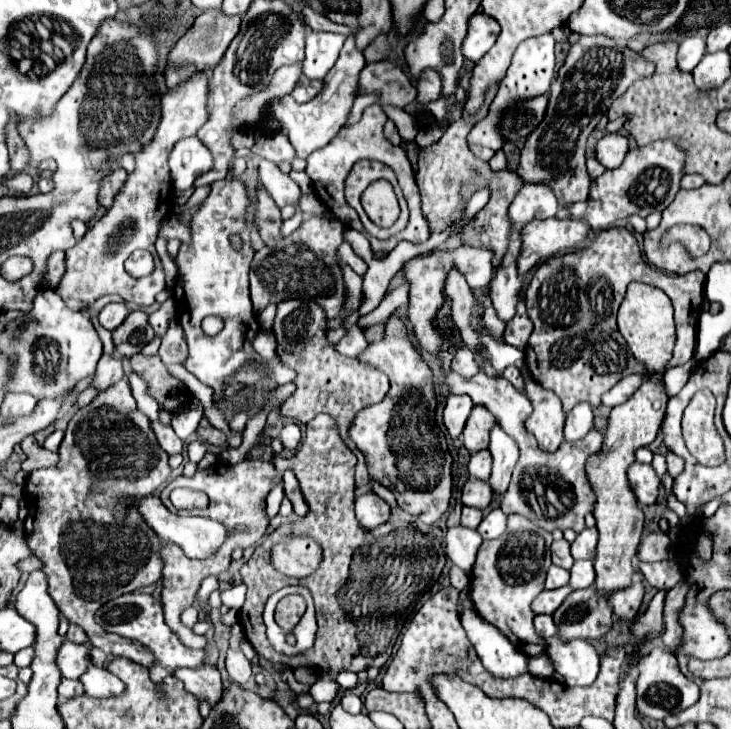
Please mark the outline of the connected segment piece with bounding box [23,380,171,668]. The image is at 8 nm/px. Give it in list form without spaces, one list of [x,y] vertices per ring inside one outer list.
[[[121,380],[71,418],[59,448],[59,464],[31,472],[23,492],[29,510],[25,518],[25,538],[33,554],[43,562],[43,572],[49,576],[49,594],[57,608],[69,618],[69,622],[85,630],[89,642],[95,648],[103,650],[107,656],[123,656],[147,668],[153,666],[153,654],[149,654],[149,650],[139,646],[139,642],[105,632],[97,622],[93,622],[93,616],[97,608],[101,608],[111,598],[135,592],[143,586],[151,586],[161,578],[163,560],[159,550],[167,542],[159,538],[151,526],[147,526],[137,510],[123,512],[119,498],[153,494],[169,474],[171,468],[167,464],[167,454],[157,444],[149,420],[139,414],[129,384]]]

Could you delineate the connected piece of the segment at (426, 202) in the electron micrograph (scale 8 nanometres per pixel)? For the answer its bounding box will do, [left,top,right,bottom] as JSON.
[417,114,485,232]

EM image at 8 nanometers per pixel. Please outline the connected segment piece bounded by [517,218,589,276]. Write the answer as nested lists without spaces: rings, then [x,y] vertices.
[[[533,220],[519,230],[521,236],[521,252],[517,256],[517,270],[519,276],[525,276],[537,262],[575,248],[587,236],[587,226],[581,220]]]

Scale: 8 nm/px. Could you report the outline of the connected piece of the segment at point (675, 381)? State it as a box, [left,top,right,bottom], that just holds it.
[665,360,695,398]

